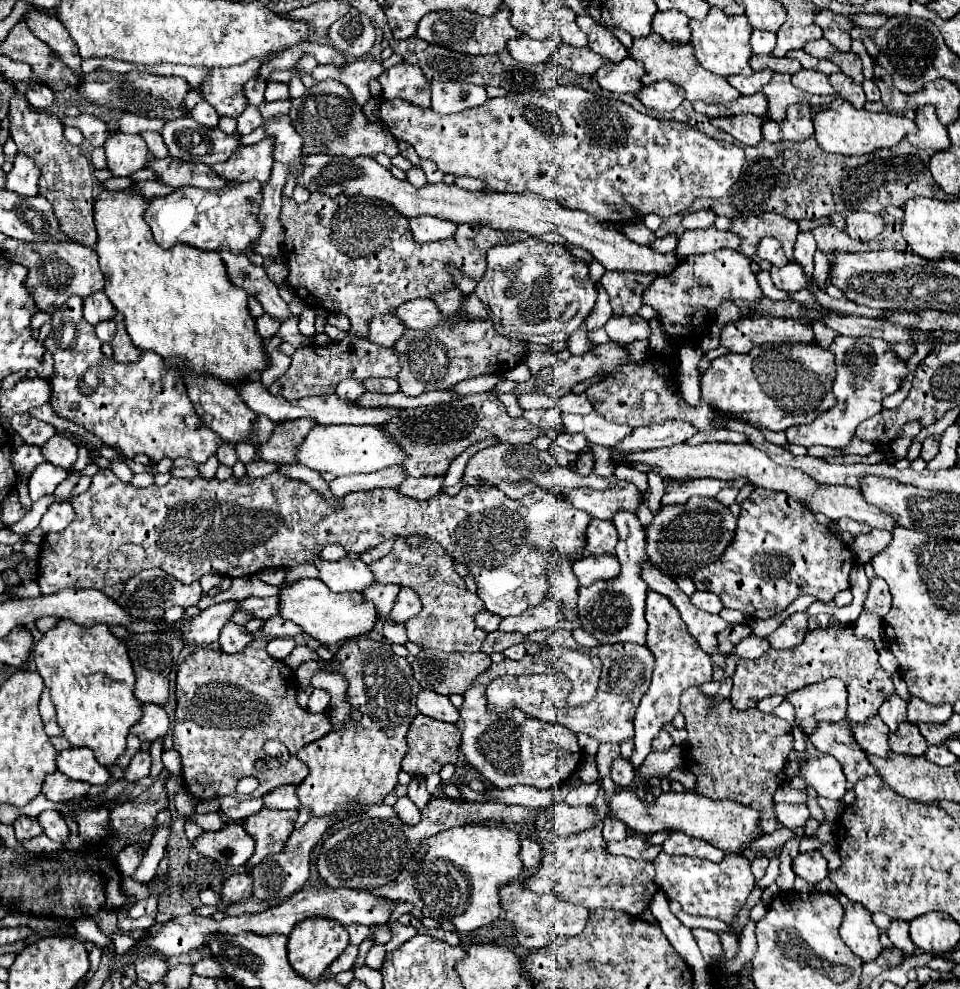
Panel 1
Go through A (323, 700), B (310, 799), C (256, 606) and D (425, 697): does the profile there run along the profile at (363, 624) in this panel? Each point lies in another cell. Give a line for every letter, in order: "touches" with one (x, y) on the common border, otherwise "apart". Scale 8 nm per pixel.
A: apart
B: touches (354, 637)
C: touches (278, 604)
D: apart

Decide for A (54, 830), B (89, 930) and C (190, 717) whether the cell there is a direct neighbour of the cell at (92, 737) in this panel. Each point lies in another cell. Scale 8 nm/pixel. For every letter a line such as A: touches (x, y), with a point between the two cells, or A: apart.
A: apart
B: apart
C: apart

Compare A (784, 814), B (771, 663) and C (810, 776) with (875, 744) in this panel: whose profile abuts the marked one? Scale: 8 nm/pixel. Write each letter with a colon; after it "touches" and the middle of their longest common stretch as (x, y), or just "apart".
A: apart
B: touches (863, 722)
C: apart

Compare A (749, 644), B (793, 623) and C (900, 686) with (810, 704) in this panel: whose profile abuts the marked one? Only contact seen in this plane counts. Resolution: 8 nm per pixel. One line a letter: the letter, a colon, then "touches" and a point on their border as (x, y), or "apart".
A: apart
B: apart
C: apart

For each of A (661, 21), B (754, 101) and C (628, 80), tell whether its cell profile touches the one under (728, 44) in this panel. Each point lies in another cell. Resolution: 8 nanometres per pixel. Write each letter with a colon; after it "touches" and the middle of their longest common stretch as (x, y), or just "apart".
A: touches (690, 30)
B: apart
C: apart

